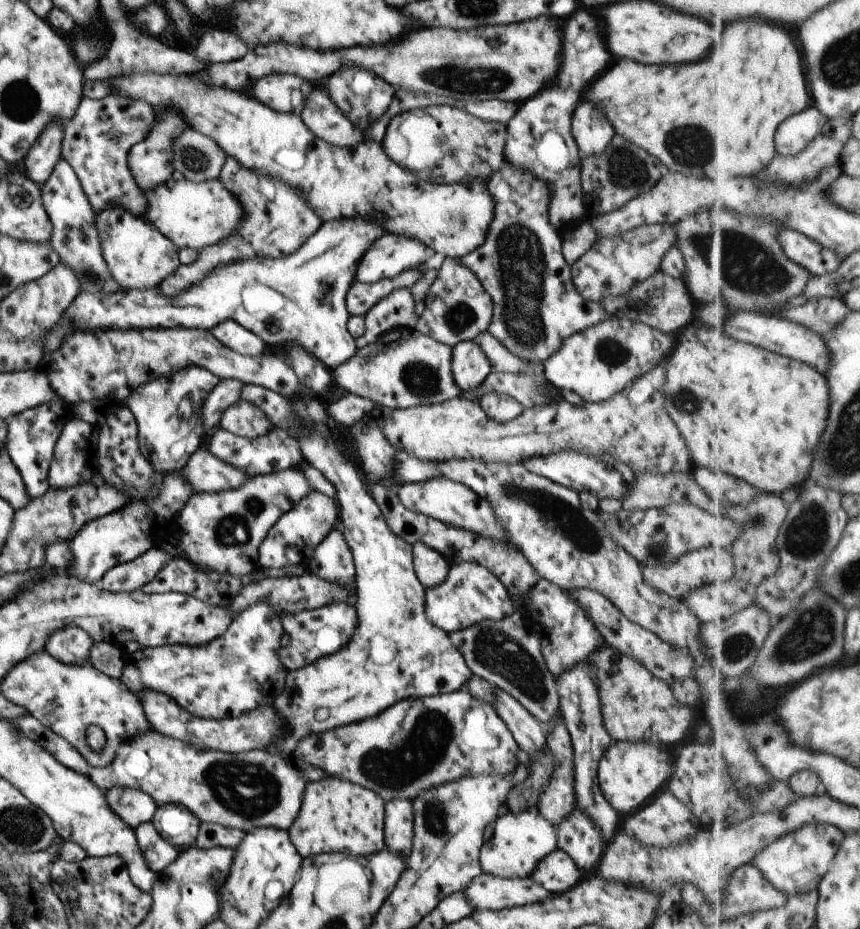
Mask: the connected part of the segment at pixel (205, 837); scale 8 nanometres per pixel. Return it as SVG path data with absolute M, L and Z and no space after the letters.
M201 821L195 846L201 849L226 847L236 850L246 833L243 830L226 828L218 823Z

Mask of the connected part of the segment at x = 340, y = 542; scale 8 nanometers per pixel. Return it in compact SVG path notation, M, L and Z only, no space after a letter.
M339 524L316 546L314 556L310 556L305 569L322 580L344 588L355 588L354 559Z

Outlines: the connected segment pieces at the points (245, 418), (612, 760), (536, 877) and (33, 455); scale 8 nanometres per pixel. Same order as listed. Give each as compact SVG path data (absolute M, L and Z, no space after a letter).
M241 398L224 410L219 424L222 429L244 438L258 438L276 429L258 406Z
M614 741L602 755L598 768L599 785L610 806L622 814L642 808L656 794L673 772L657 745L636 741Z
M556 849L538 862L531 877L538 886L544 886L548 892L554 894L570 890L584 875L568 854Z
M56 395L52 402L45 402L9 419L6 449L12 462L20 471L30 499L42 496L51 488L48 480L49 468L53 461L54 448L61 429L72 416L70 406L71 404L68 404L65 399Z

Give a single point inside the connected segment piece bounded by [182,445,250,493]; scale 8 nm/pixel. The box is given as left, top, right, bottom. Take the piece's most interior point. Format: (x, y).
(206, 473)

